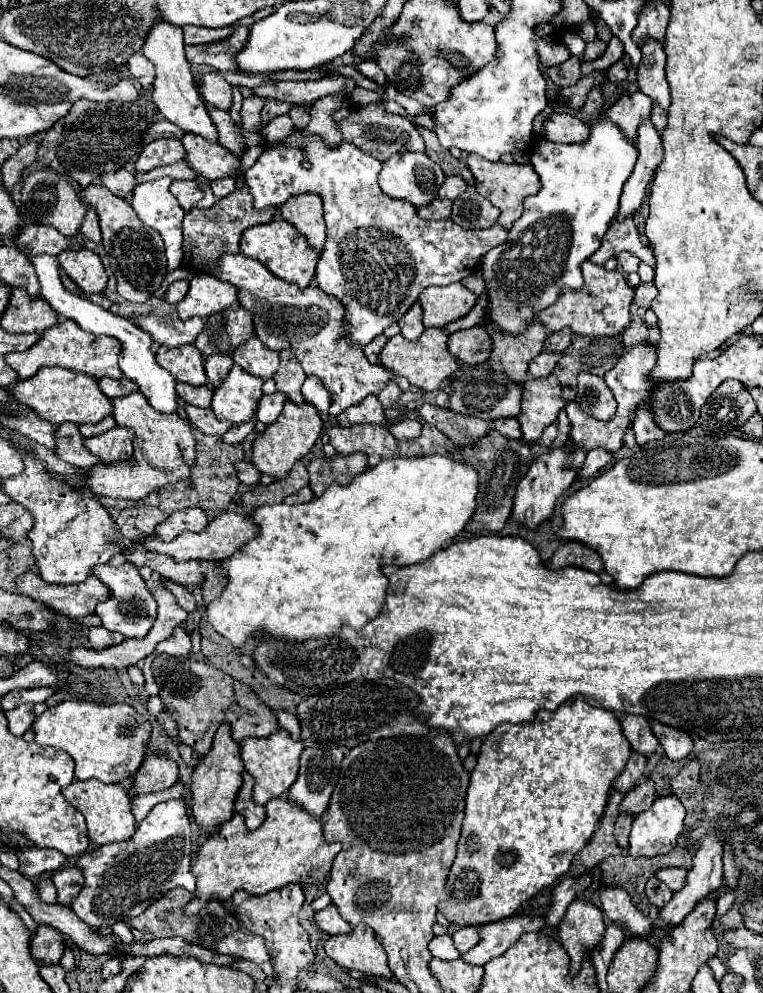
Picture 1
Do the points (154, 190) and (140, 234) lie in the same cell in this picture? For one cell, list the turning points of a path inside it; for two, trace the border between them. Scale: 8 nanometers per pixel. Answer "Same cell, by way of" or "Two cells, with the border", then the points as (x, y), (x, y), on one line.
Two cells, with the border (138, 184), (133, 189), (133, 194), (130, 198), (131, 207), (133, 207), (139, 219), (147, 227), (156, 229), (157, 233), (163, 238), (168, 272)

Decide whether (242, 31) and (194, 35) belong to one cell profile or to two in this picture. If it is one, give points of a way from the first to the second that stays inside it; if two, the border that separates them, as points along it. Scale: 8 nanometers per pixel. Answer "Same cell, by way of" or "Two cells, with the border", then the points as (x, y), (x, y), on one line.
Two cells, with the border (186, 45), (211, 44), (215, 41), (226, 39), (227, 37), (230, 37), (233, 34), (234, 26)

